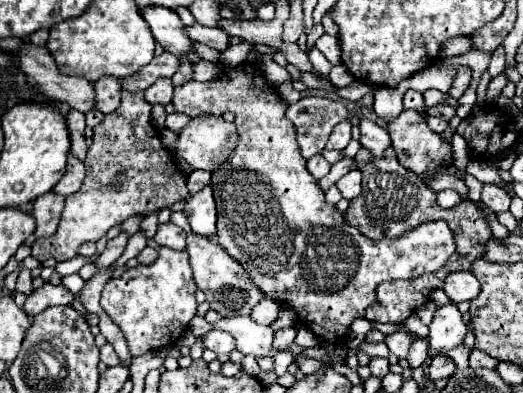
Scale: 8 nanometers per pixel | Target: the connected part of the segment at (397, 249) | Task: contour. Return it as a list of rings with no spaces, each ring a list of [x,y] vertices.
[[[242,64],[242,66],[236,66],[236,68],[226,68],[216,80],[210,80],[210,82],[186,82],[184,86],[176,86],[174,88],[174,98],[172,98],[172,104],[176,108],[176,112],[184,112],[188,116],[200,116],[200,114],[222,114],[222,112],[232,112],[236,118],[234,118],[234,124],[238,128],[238,146],[232,154],[232,158],[228,162],[224,162],[218,170],[212,172],[212,188],[214,188],[214,198],[216,198],[216,206],[218,206],[218,244],[236,260],[240,262],[240,266],[244,266],[248,270],[248,276],[252,278],[252,282],[256,282],[256,286],[266,294],[270,296],[272,300],[276,302],[282,302],[286,304],[288,308],[292,308],[296,312],[296,318],[298,322],[302,322],[308,330],[312,330],[324,344],[330,344],[330,346],[346,346],[346,338],[348,338],[348,330],[352,326],[352,322],[356,318],[364,318],[366,314],[366,308],[372,306],[372,302],[376,302],[376,286],[380,286],[382,282],[390,282],[390,280],[412,280],[412,278],[420,278],[424,274],[430,274],[430,272],[438,272],[450,258],[450,254],[456,250],[456,244],[454,244],[454,234],[450,230],[450,226],[444,222],[444,220],[434,220],[434,222],[422,222],[422,226],[416,226],[408,232],[404,232],[402,236],[396,236],[396,238],[380,238],[380,240],[370,240],[366,238],[364,234],[360,234],[360,230],[348,226],[344,222],[344,216],[338,212],[336,206],[330,206],[324,198],[324,190],[320,188],[318,180],[312,178],[312,174],[308,174],[306,170],[306,160],[304,156],[300,154],[300,148],[298,148],[298,142],[296,142],[296,130],[292,126],[290,120],[286,120],[284,112],[288,108],[288,104],[280,98],[278,90],[272,88],[272,84],[266,82],[266,78],[262,76],[260,70],[248,66],[248,64]]]

